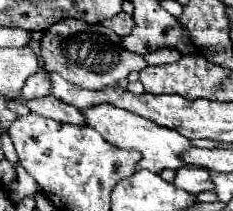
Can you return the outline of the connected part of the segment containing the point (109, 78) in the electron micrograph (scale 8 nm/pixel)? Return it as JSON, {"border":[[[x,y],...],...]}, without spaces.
{"border":[[[66,18],[58,20],[44,32],[40,40],[40,56],[48,72],[58,72],[62,78],[82,88],[106,88],[110,84],[116,84],[120,78],[126,78],[132,70],[140,72],[146,66],[140,54],[126,52],[118,40],[120,36],[108,28],[86,24],[76,18]]]}

